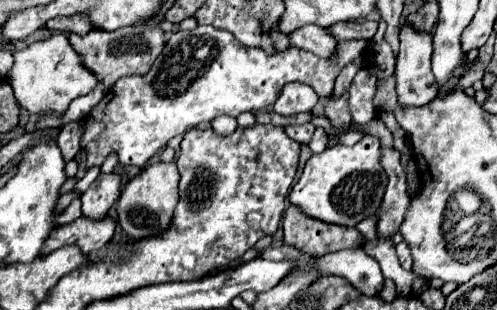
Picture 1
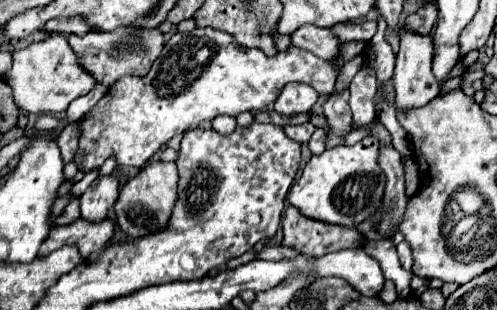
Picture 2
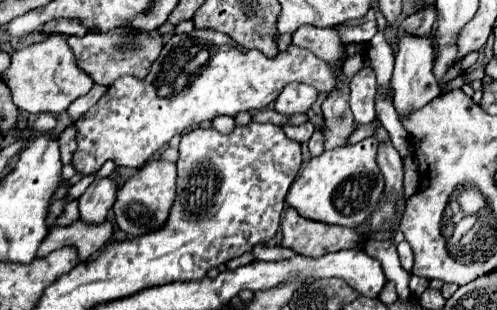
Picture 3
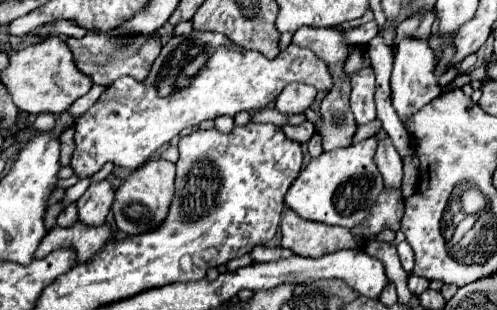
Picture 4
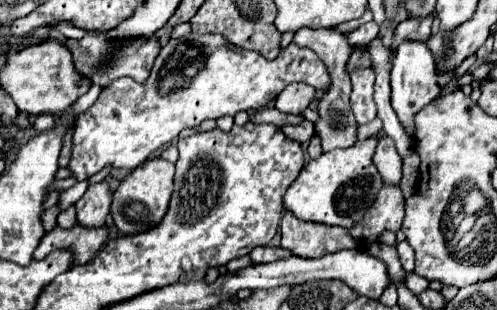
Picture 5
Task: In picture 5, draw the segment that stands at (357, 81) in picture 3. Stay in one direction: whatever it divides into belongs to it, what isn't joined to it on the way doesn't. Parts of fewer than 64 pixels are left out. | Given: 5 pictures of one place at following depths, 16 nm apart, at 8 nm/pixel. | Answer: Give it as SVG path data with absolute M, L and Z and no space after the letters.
M354 68L350 72L352 80L352 112L358 124L368 124L376 118L376 104L372 100L374 92L374 70L372 68Z

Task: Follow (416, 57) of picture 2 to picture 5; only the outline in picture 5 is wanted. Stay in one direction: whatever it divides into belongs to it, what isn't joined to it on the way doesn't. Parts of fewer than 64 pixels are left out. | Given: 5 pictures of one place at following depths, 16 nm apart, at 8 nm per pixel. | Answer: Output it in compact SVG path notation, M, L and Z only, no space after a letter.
M402 42L400 48L396 50L396 56L392 58L390 102L392 102L392 108L394 108L398 120L400 120L402 128L406 130L408 136L414 136L414 116L416 116L416 112L420 112L426 104L430 104L454 76L454 72L436 76L436 66L434 64L436 62L434 62L432 52L428 50L426 42Z

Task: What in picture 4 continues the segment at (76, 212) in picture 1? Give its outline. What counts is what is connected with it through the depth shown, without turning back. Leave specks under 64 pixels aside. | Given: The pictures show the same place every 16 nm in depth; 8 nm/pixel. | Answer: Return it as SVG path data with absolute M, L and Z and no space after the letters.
M76 204L68 206L68 208L66 208L66 210L62 210L62 214L58 216L58 226L70 228L74 222L76 222Z

